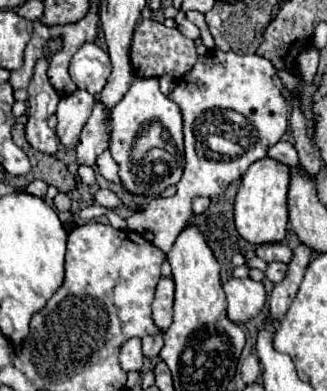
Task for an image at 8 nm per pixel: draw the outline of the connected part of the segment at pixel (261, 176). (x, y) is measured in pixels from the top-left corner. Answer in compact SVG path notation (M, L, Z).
M273 158L257 160L243 174L241 186L235 196L235 226L241 238L251 244L281 242L287 234L287 186L289 186L289 166Z

